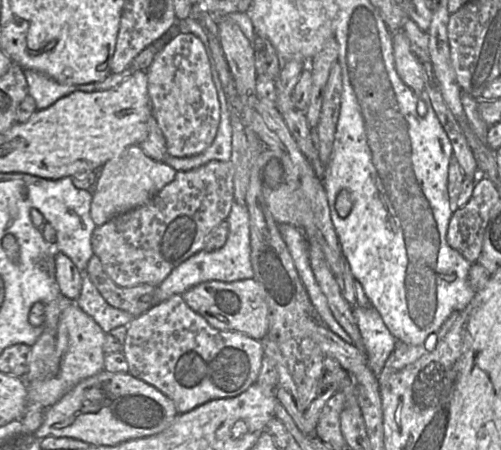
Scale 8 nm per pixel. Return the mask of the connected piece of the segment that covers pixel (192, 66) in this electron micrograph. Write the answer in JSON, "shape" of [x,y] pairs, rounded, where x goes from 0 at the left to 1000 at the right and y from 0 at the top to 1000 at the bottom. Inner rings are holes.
{"shape":[[[381,71],[343,78],[291,156],[303,256],[313,267],[337,344],[395,344],[427,313],[439,273],[439,224],[405,93]]]}

